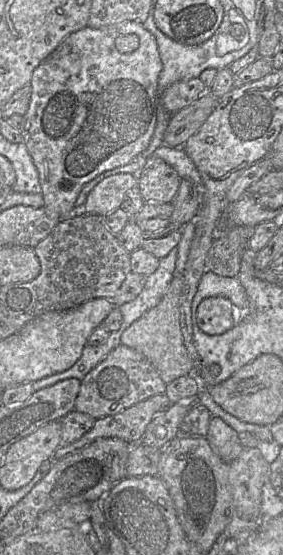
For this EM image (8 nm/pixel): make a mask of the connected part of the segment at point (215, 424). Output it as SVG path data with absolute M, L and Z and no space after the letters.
M212 416L210 419L206 439L213 451L225 462L234 461L244 448L238 433L216 416Z

